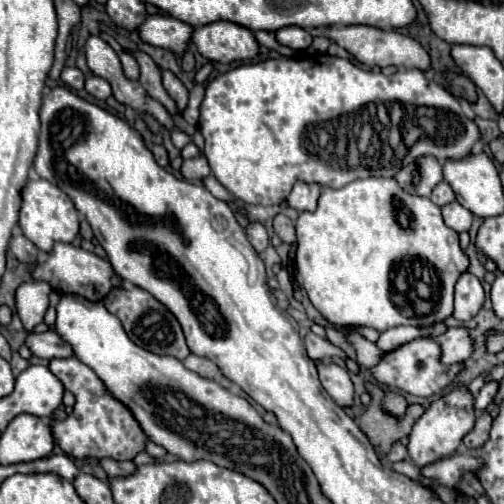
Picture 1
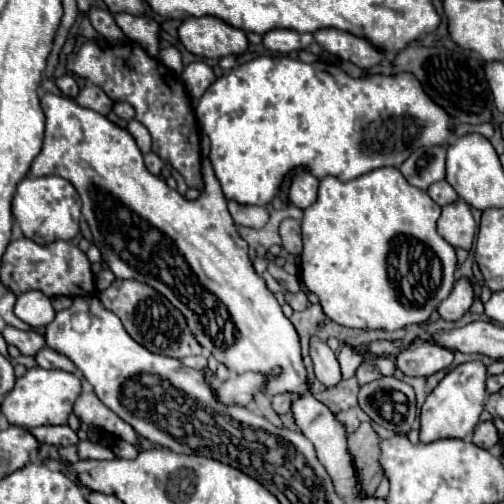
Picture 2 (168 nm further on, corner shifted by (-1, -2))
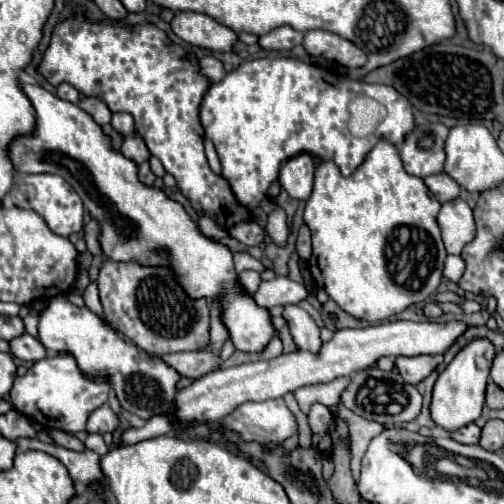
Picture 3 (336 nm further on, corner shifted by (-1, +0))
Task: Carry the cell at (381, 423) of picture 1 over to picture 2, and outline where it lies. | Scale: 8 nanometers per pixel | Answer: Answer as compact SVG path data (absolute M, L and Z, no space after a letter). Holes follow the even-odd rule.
M363 422L357 432L349 434L349 452L353 456L355 466L359 468L363 490L369 496L375 494L377 486L383 480L383 470L379 466L379 442L381 436L373 430L369 422Z

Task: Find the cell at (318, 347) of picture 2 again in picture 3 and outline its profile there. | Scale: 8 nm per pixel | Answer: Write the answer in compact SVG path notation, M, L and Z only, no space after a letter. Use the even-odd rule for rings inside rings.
M295 304L283 306L283 318L289 324L289 332L293 336L293 342L297 344L297 348L309 350L309 352L319 352L319 348L321 348L319 326L303 308L299 308Z

